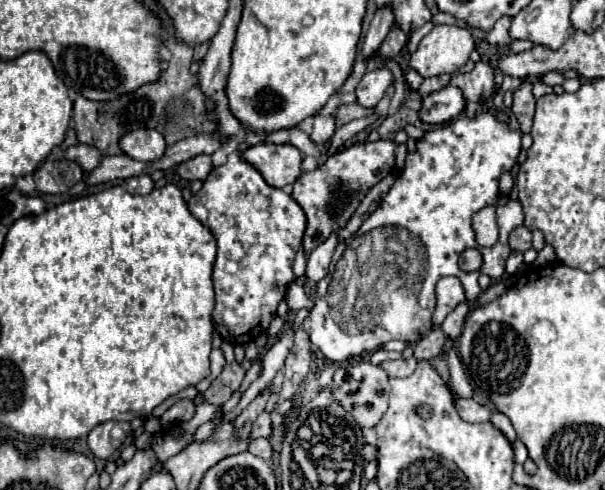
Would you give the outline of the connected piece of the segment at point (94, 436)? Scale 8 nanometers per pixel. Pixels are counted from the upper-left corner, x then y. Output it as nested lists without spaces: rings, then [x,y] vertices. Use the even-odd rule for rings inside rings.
[[[105,422],[105,424],[99,424],[97,428],[93,428],[87,436],[87,446],[91,450],[91,454],[95,458],[109,458],[119,446],[121,446],[121,440],[119,442],[111,442],[109,440],[109,432],[113,426],[121,426],[125,430],[125,434],[131,434],[131,426],[127,422]]]

